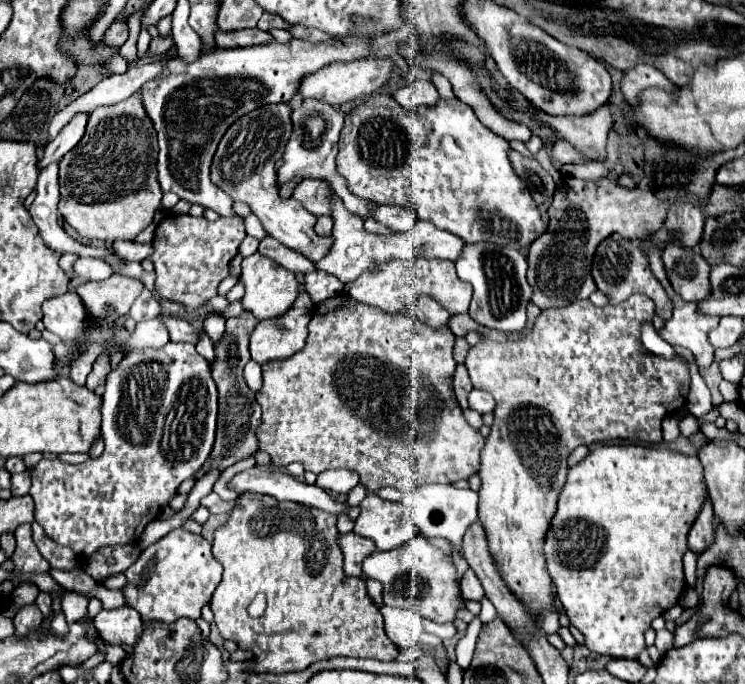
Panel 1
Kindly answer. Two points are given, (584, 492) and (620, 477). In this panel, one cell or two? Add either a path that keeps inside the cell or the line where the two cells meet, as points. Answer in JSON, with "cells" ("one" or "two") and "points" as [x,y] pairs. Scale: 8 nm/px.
{"cells":"one","points":[[588,500],[617,494]]}

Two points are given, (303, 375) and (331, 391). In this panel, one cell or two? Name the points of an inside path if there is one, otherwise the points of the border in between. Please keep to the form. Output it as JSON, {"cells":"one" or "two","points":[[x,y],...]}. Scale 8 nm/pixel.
{"cells":"one","points":[[316,386]]}

